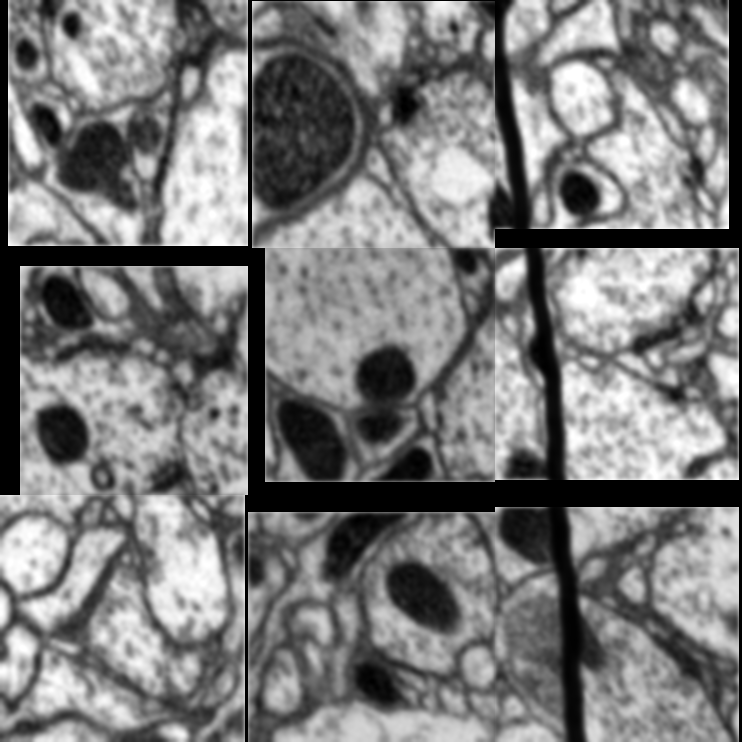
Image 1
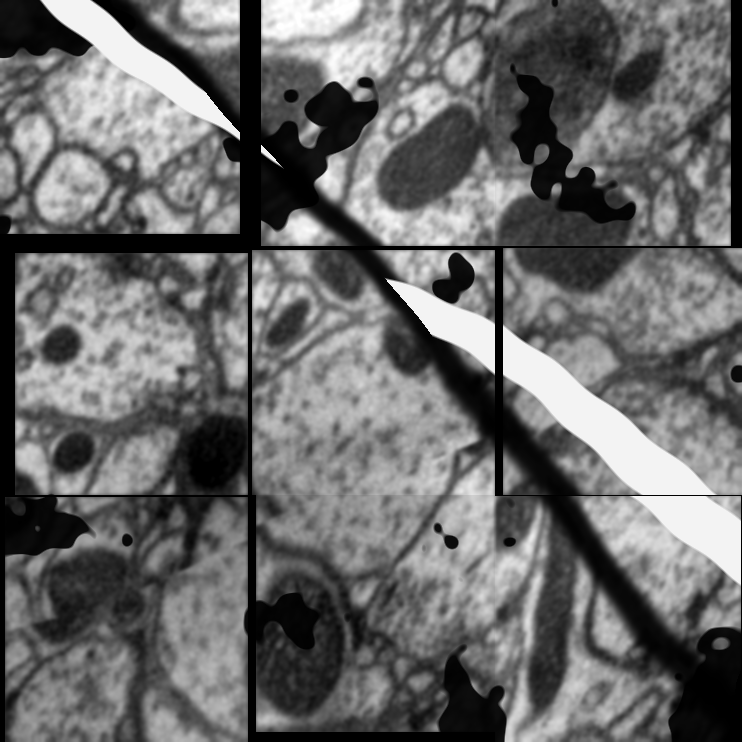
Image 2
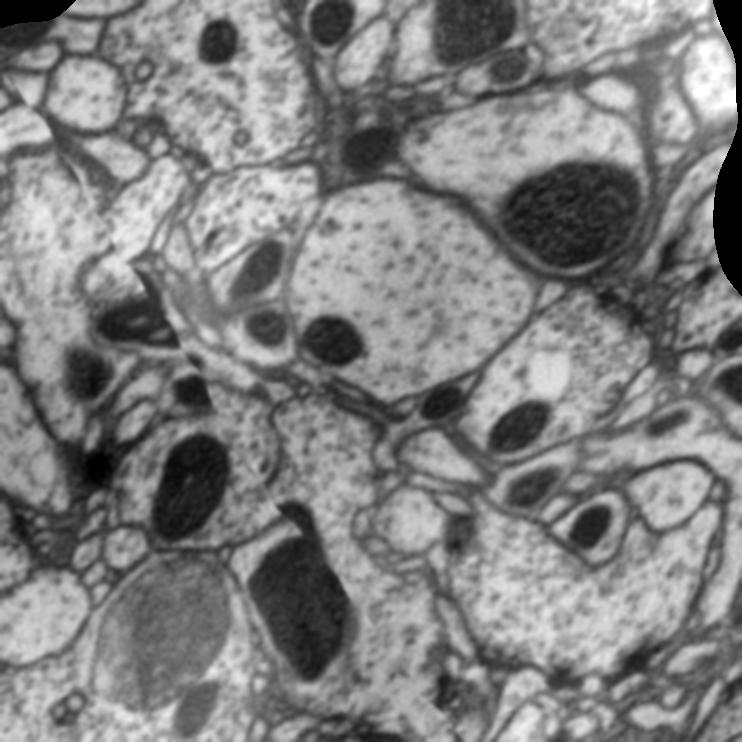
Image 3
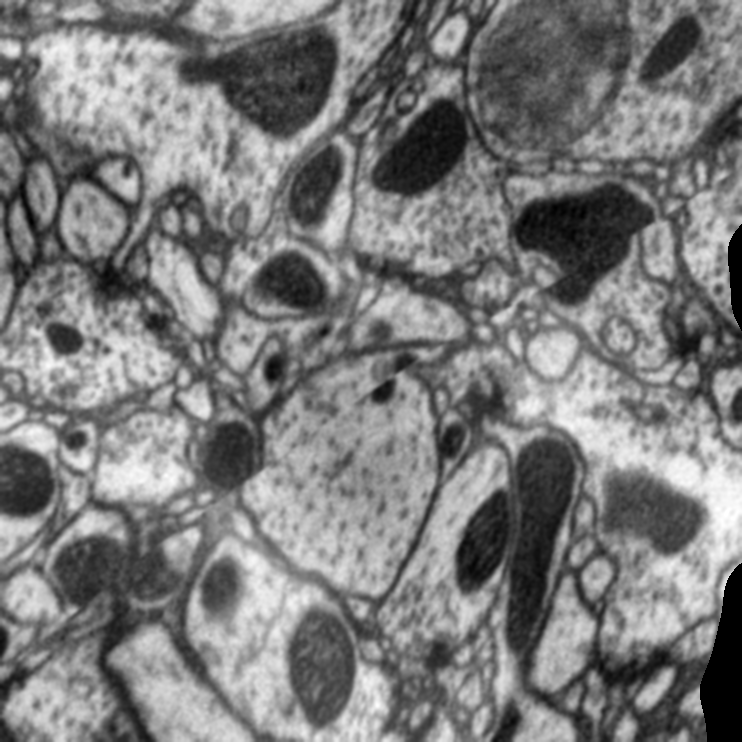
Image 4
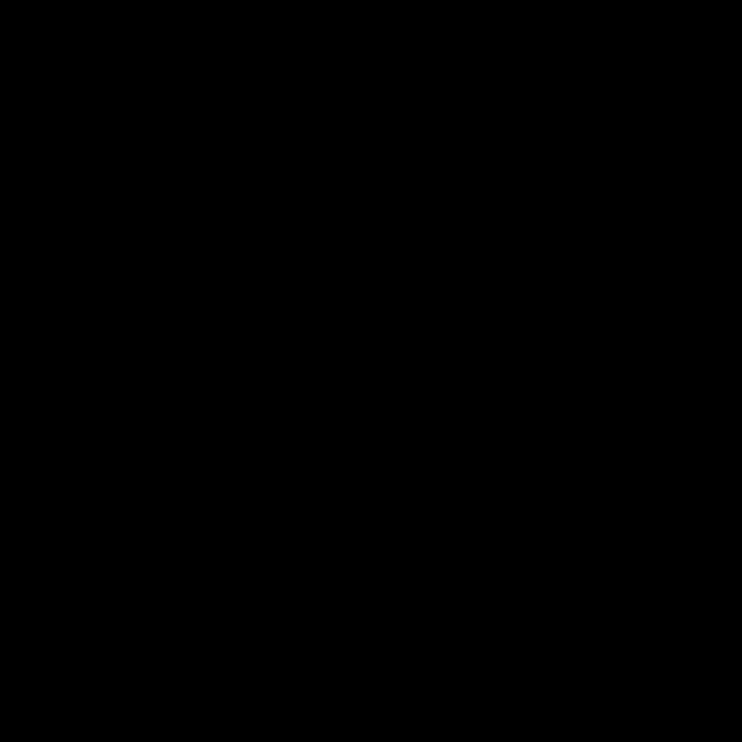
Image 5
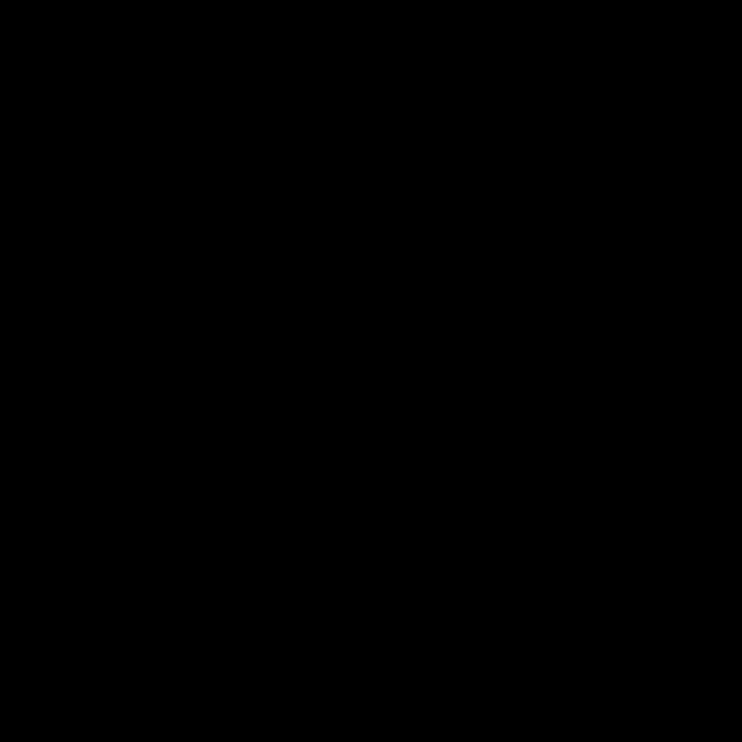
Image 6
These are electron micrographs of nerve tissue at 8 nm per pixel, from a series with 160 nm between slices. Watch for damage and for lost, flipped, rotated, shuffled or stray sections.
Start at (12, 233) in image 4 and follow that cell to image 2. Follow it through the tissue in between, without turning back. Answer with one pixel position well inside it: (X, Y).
(2, 181)

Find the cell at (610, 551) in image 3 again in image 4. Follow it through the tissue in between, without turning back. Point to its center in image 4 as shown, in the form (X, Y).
(594, 578)

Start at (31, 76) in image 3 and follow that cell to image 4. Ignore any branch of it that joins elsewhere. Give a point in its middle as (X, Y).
(41, 196)

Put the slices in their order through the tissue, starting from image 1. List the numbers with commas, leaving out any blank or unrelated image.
1, 3, 2, 4

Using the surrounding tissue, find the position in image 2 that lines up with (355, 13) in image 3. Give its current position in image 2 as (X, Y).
(68, 480)

